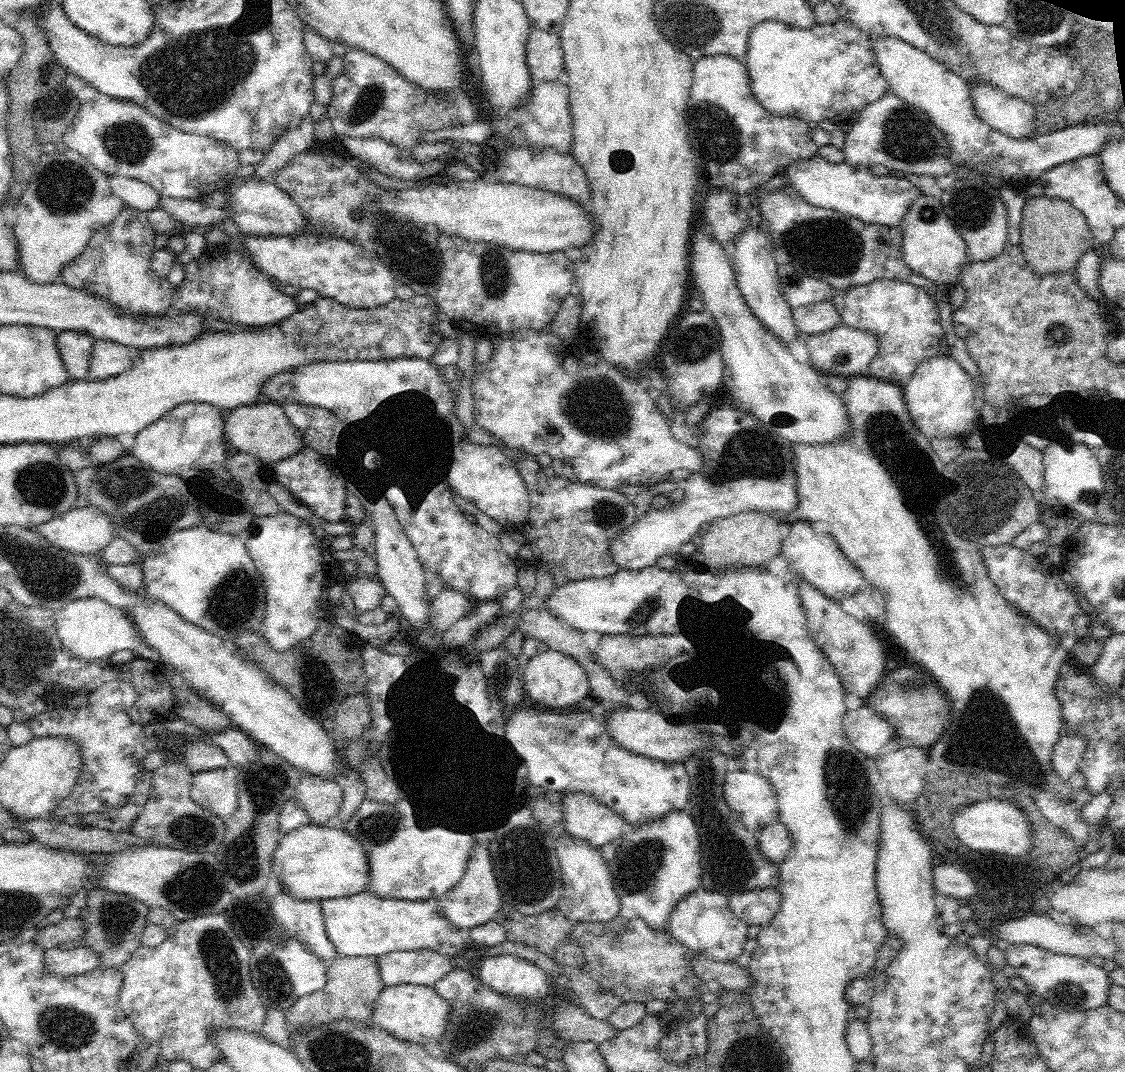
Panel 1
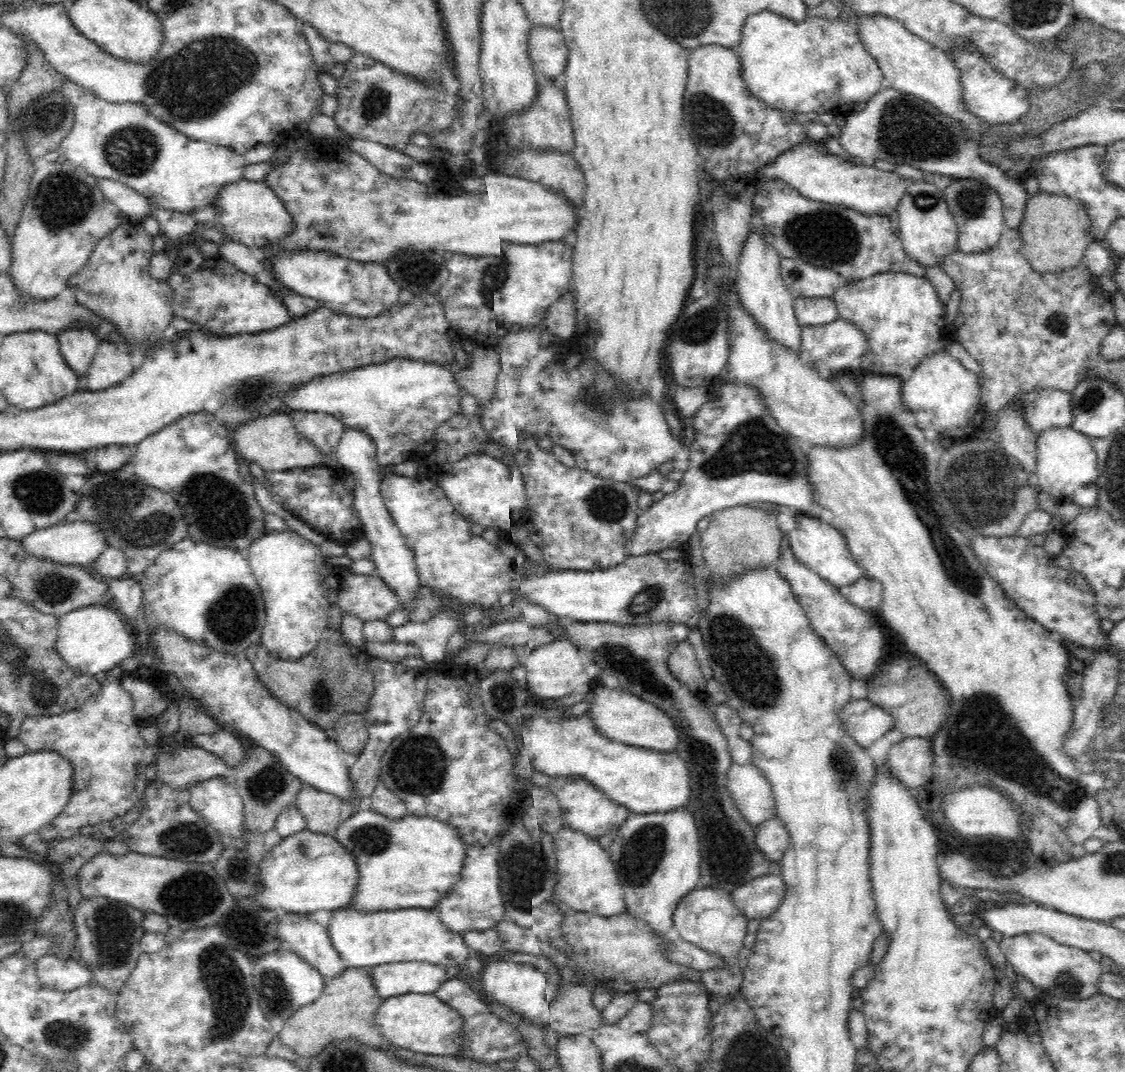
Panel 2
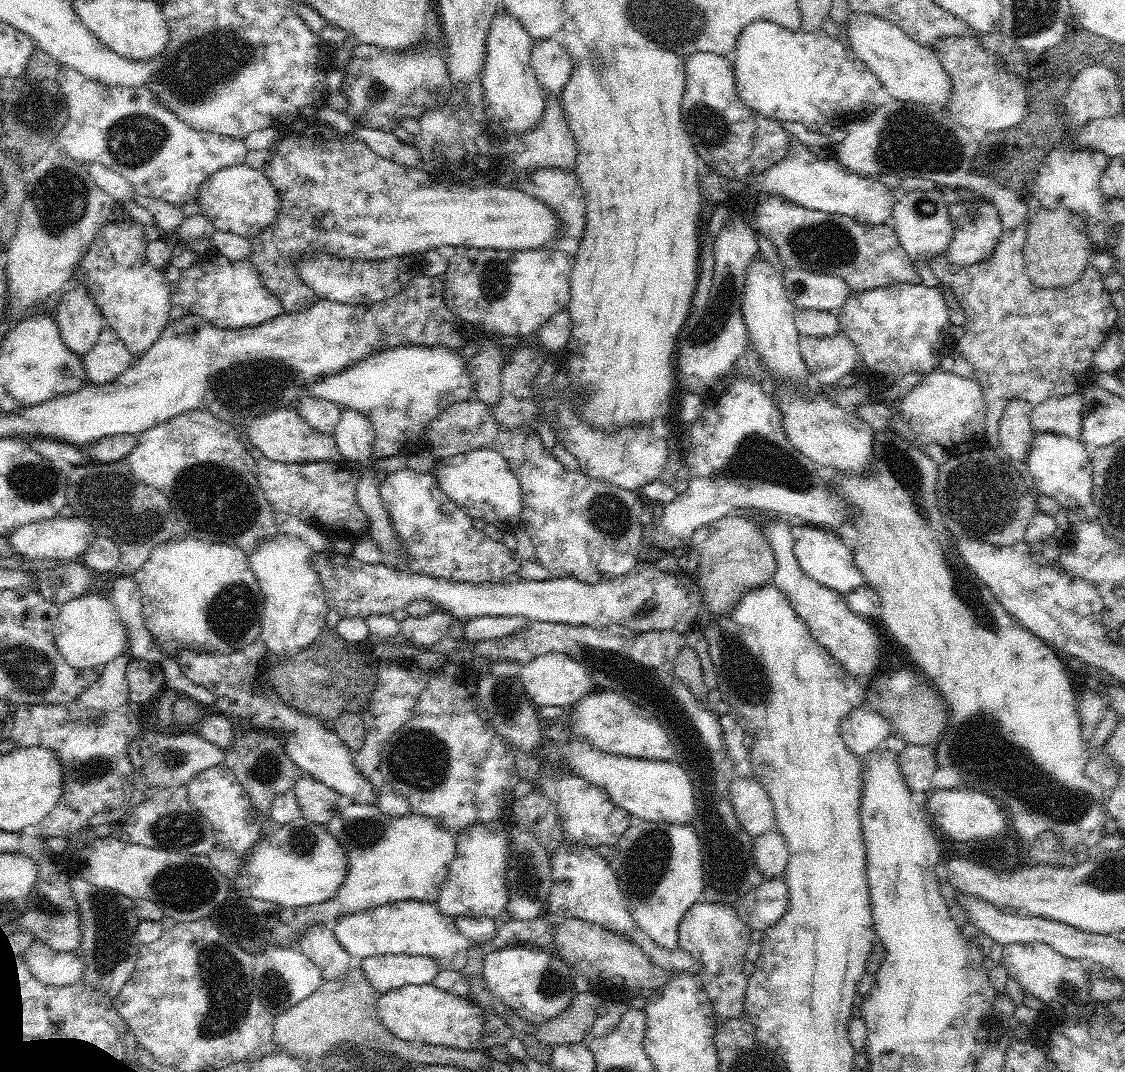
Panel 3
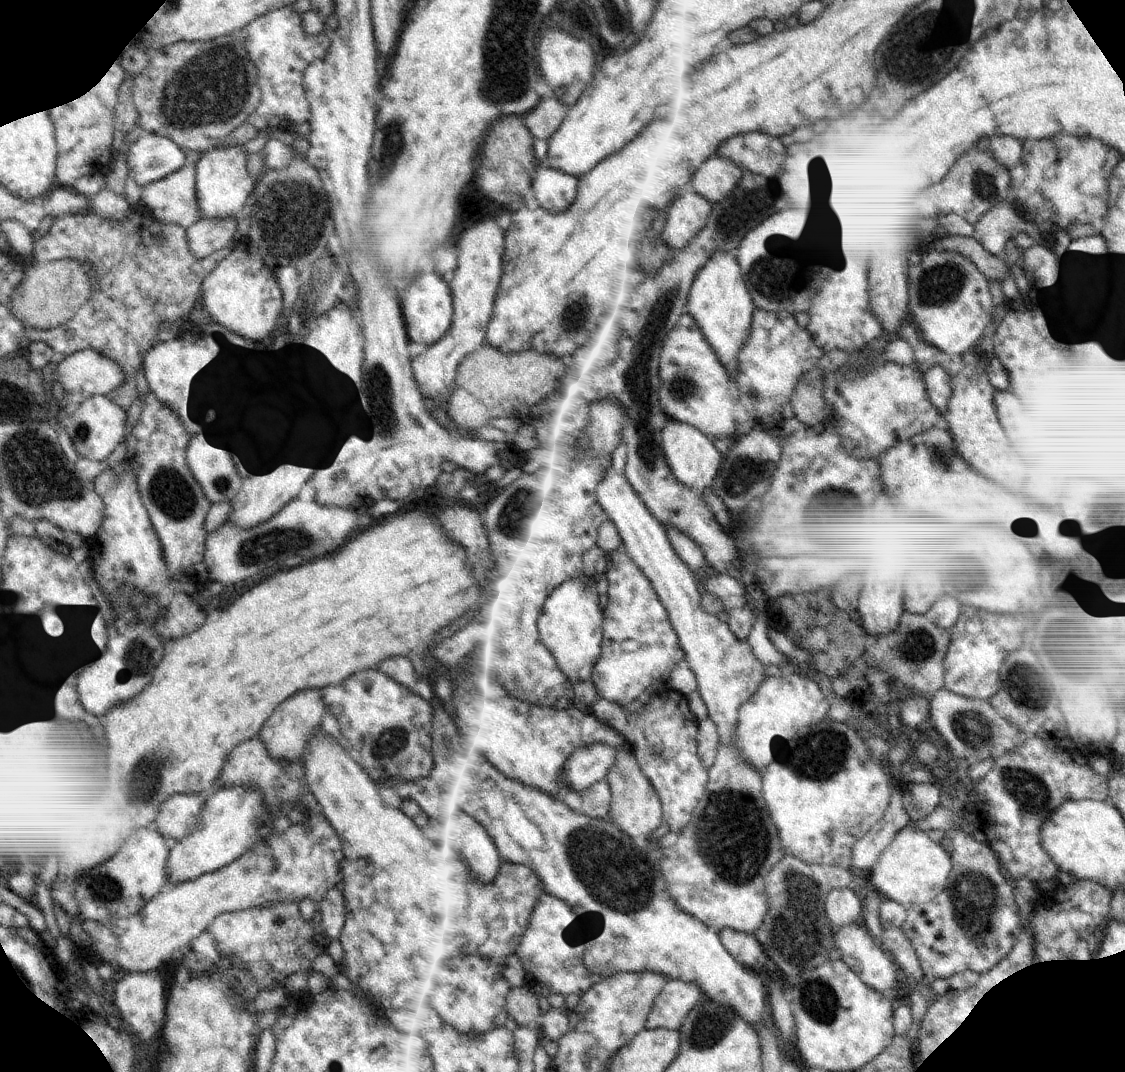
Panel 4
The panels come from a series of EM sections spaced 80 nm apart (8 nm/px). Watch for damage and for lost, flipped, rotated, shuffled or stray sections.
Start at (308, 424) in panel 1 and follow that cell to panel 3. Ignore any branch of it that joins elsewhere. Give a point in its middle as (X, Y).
(323, 415)

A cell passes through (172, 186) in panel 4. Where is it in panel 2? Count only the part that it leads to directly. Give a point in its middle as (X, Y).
(1051, 408)

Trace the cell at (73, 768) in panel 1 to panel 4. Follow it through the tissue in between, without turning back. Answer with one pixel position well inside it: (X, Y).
(1087, 839)

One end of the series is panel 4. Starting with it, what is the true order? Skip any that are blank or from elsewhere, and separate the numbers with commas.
4, 3, 2, 1

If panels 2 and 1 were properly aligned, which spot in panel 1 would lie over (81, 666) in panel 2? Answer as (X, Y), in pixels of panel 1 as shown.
(80, 657)

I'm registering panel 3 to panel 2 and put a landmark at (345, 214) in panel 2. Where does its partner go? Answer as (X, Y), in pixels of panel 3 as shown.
(344, 205)

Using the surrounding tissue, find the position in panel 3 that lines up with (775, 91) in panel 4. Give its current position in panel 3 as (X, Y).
(806, 956)

